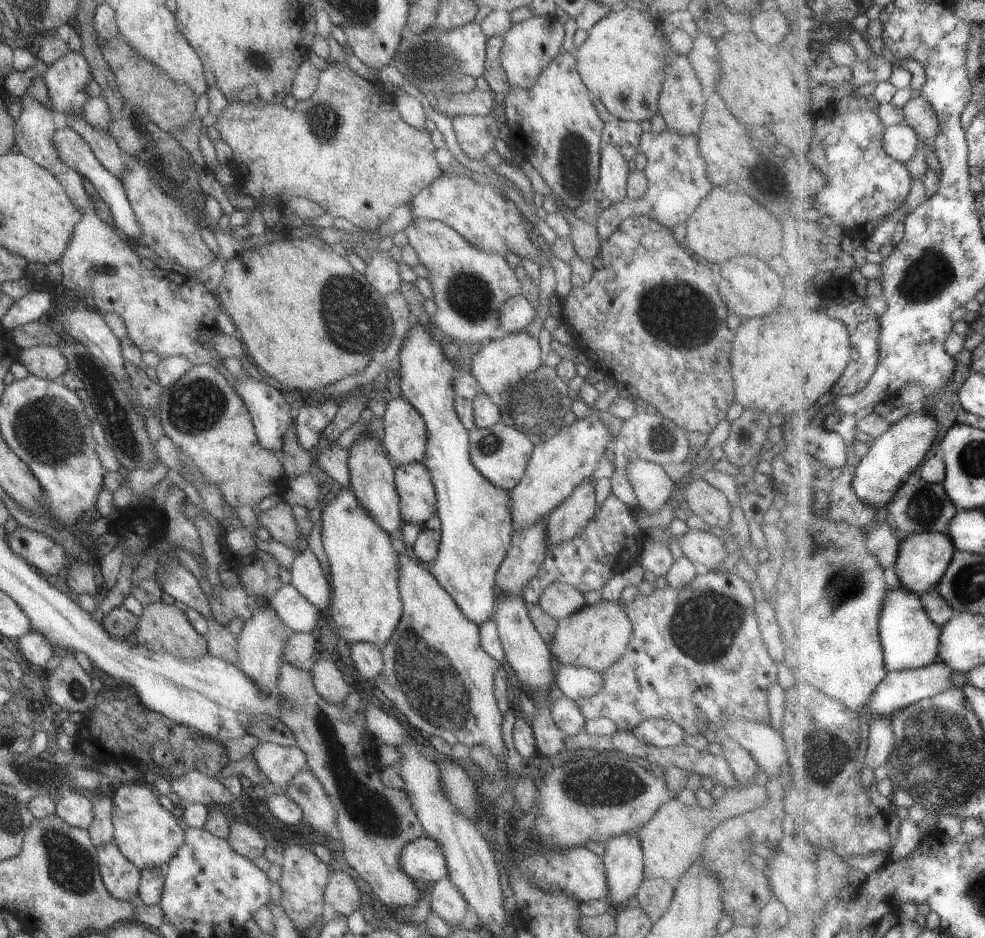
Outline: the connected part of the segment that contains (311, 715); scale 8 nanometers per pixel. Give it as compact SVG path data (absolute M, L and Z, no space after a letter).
M280 658L279 680L277 680L276 692L280 694L282 700L280 701L280 708L278 709L277 718L293 733L295 739L295 746L302 752L305 757L305 768L311 771L311 774L321 783L329 802L333 805L336 814L336 829L337 834L339 834L339 841L341 846L343 846L343 858L345 862L357 872L357 876L362 878L369 888L371 888L370 894L374 894L377 900L381 901L381 904L385 906L395 906L394 908L399 908L397 906L415 906L419 900L419 894L421 892L421 887L417 883L412 882L412 880L401 870L398 863L399 851L412 840L421 837L424 834L424 830L420 825L419 819L416 814L412 811L410 804L408 802L408 796L404 793L404 790L395 788L385 788L383 784L379 781L378 772L376 766L373 764L367 764L366 762L375 762L375 758L369 754L365 754L365 750L361 747L361 744L367 744L371 742L373 744L373 738L367 734L367 729L365 729L365 718L363 717L364 702L359 698L359 693L355 689L350 690L347 696L344 698L345 702L340 706L335 706L325 702L316 692L314 686L312 685L312 680L310 677L310 672L308 668L295 668L291 667Z

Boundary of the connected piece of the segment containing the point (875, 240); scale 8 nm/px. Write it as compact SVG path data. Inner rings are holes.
M900 207L888 216L862 245L868 251L881 252L883 258L891 256L896 247L896 244L893 244L893 234L903 225L905 219L905 210Z

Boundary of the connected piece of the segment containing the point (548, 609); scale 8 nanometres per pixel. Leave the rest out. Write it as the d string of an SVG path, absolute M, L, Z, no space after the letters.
M559 581L549 583L538 596L536 605L541 612L551 616L556 621L572 615L586 603L583 593L573 585L563 584Z

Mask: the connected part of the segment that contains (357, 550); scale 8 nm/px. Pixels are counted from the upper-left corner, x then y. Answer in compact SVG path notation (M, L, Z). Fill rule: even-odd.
M341 487L339 492L333 497L327 497L326 501L320 502L320 510L318 512L320 518L320 539L323 550L325 551L327 562L329 562L330 574L330 614L329 620L331 625L337 634L341 636L343 640L347 641L349 646L354 642L368 642L373 643L375 646L381 648L383 644L387 642L387 639L391 636L395 626L399 622L399 617L402 613L402 602L398 593L397 579L398 579L398 554L397 550L393 548L391 544L391 537L387 531L384 531L366 512L365 509L358 503L358 498L352 493L349 487Z

